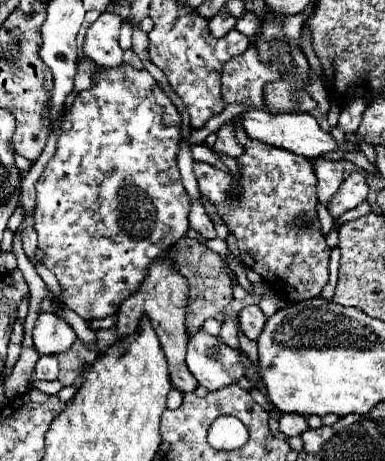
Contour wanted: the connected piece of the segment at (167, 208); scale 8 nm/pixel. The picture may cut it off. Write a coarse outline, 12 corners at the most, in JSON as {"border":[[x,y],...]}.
{"border":[[97,69],[37,181],[45,267],[105,319],[189,229],[181,117]]}

